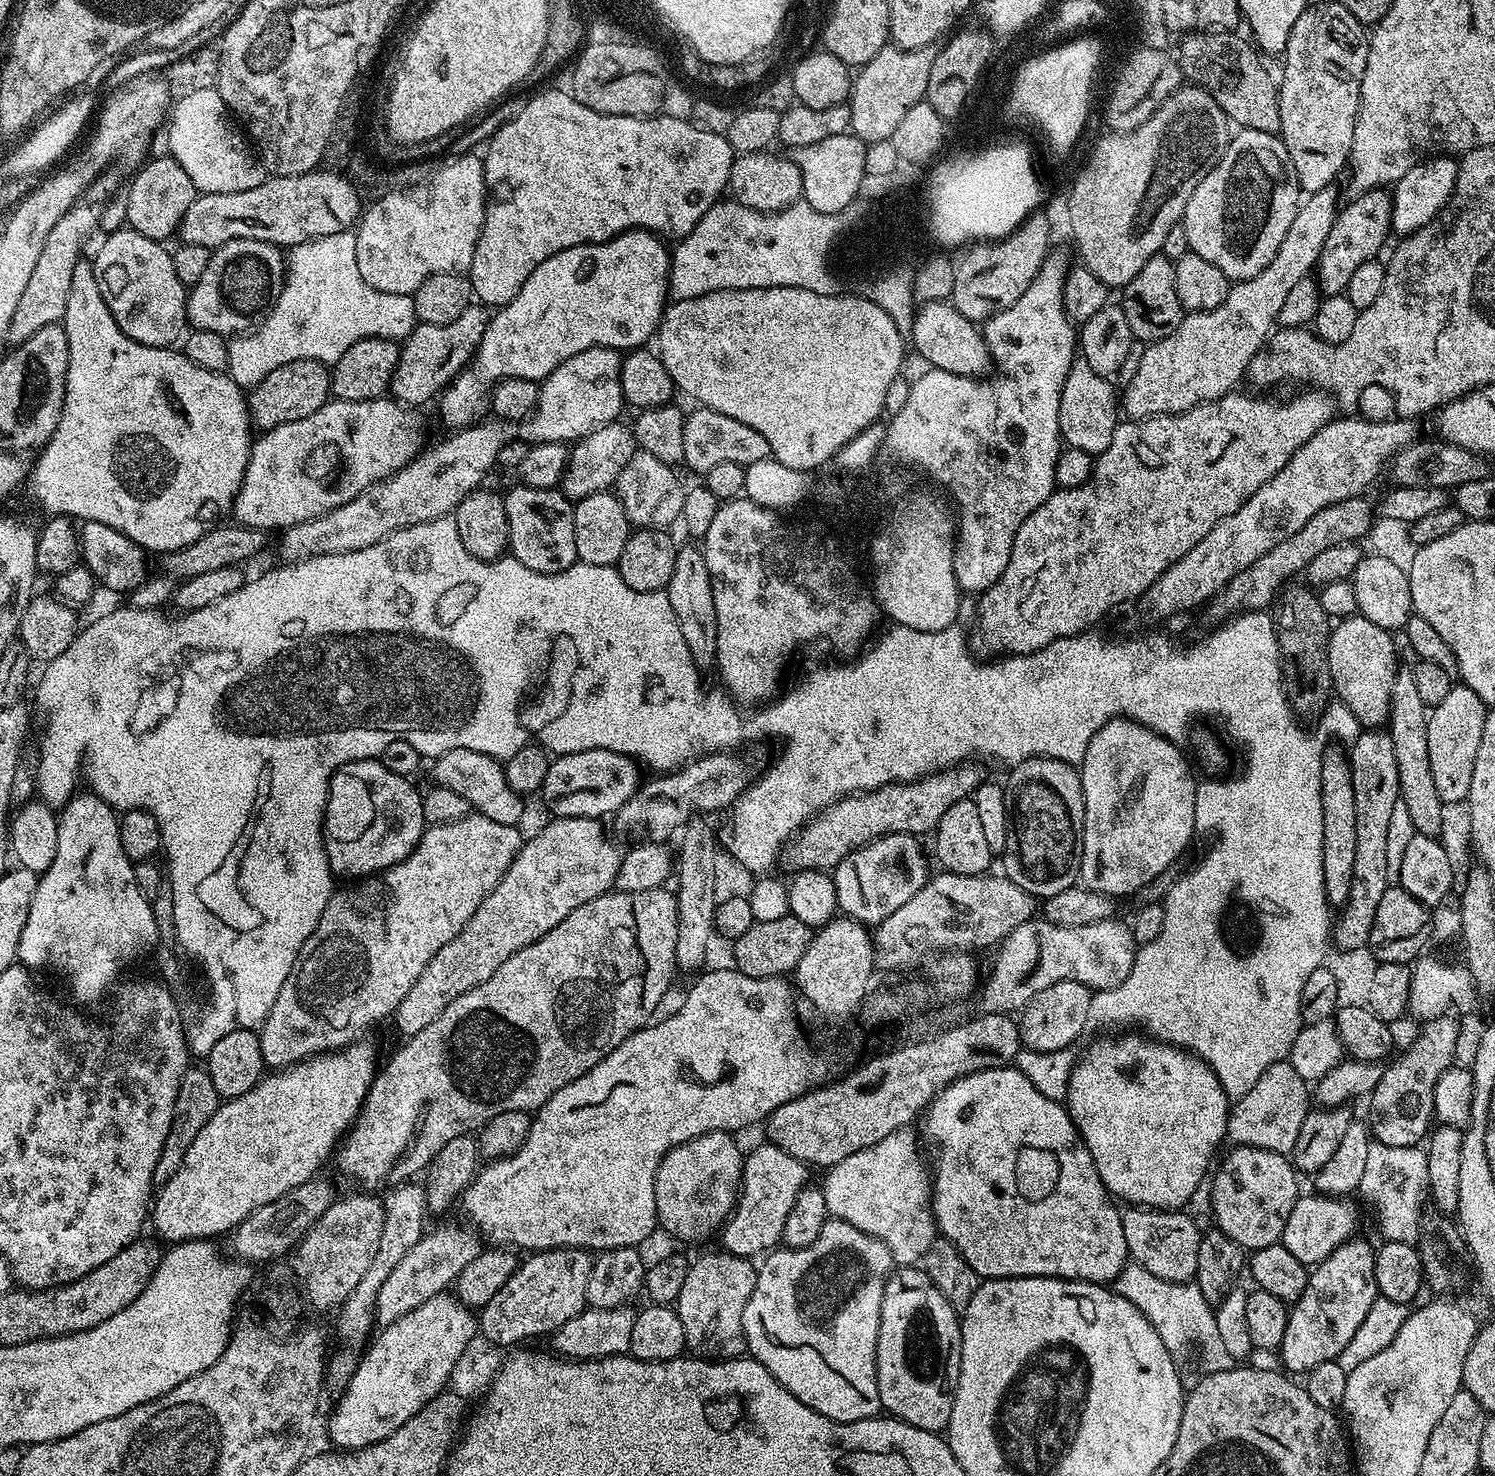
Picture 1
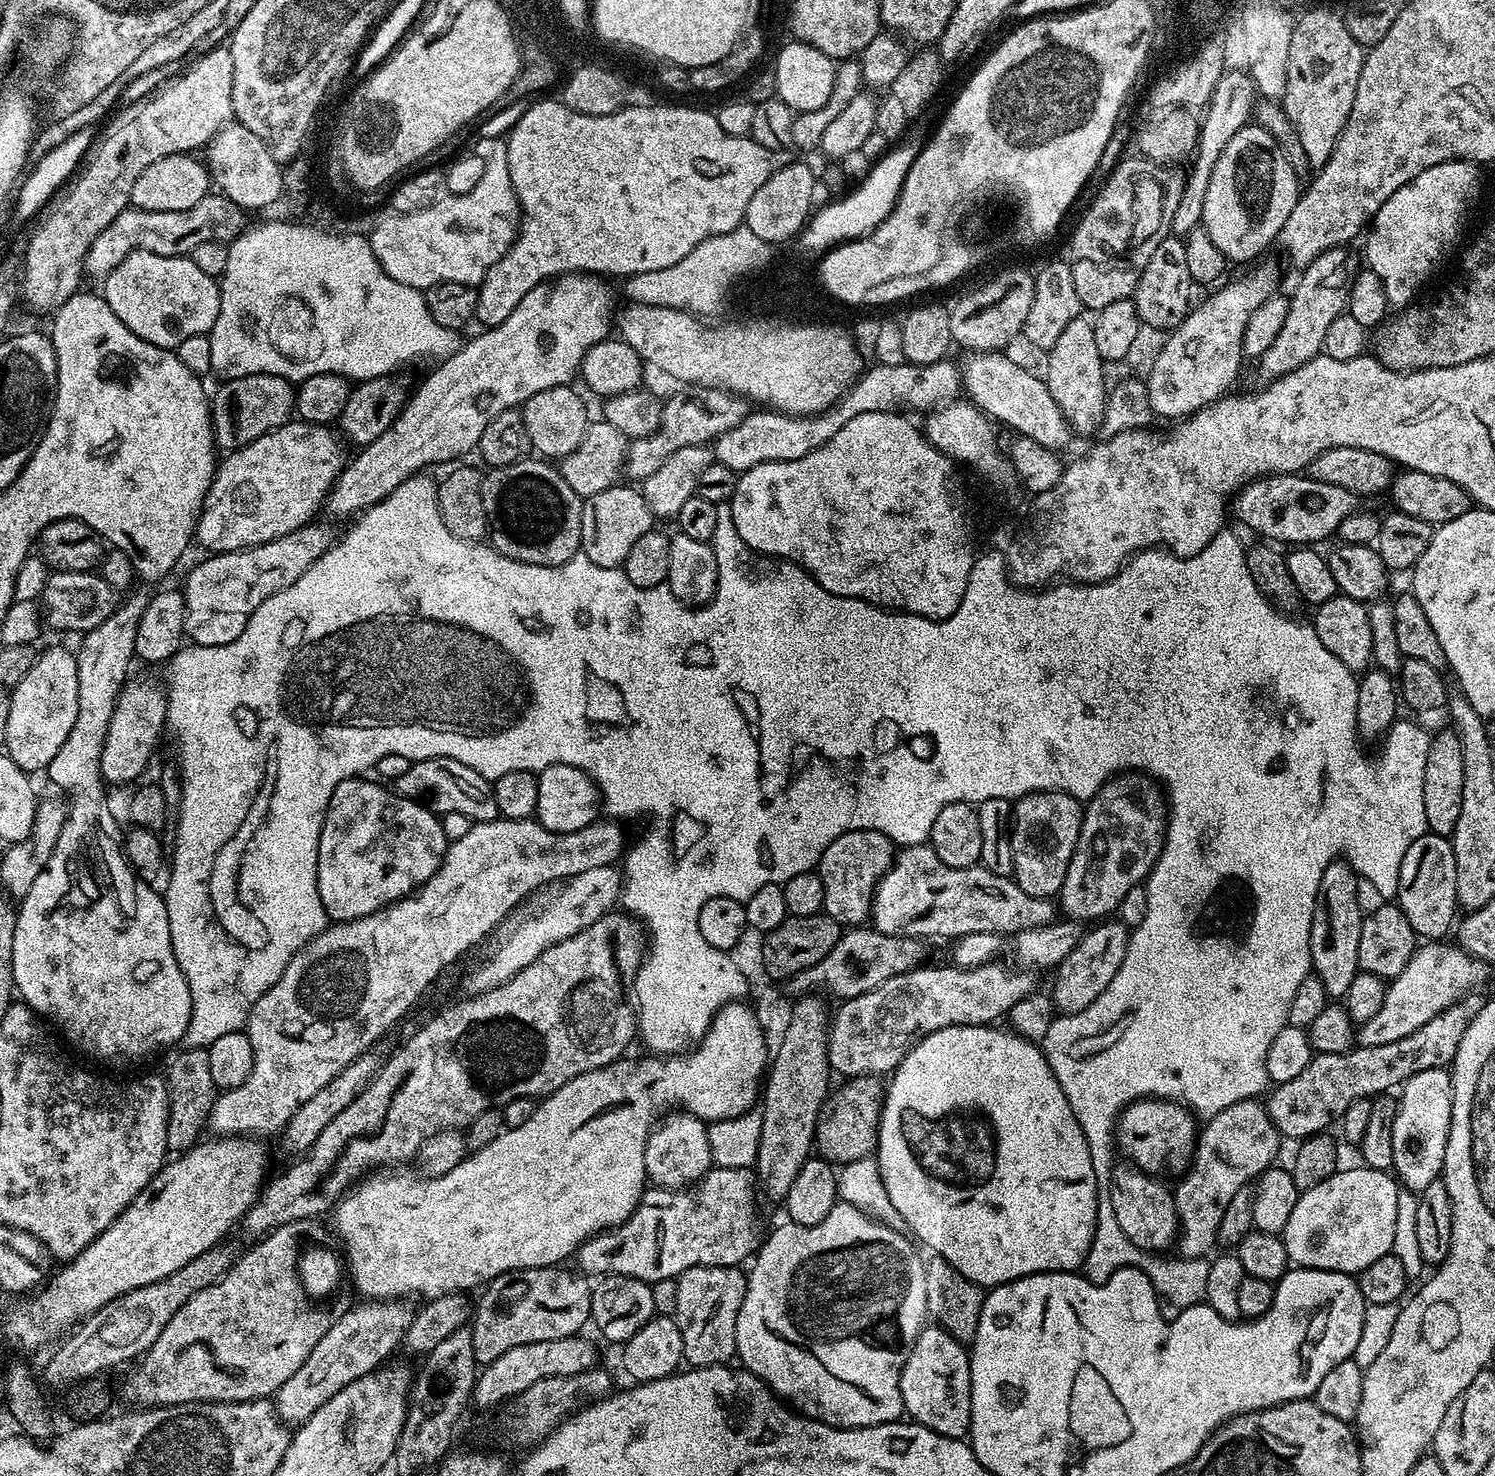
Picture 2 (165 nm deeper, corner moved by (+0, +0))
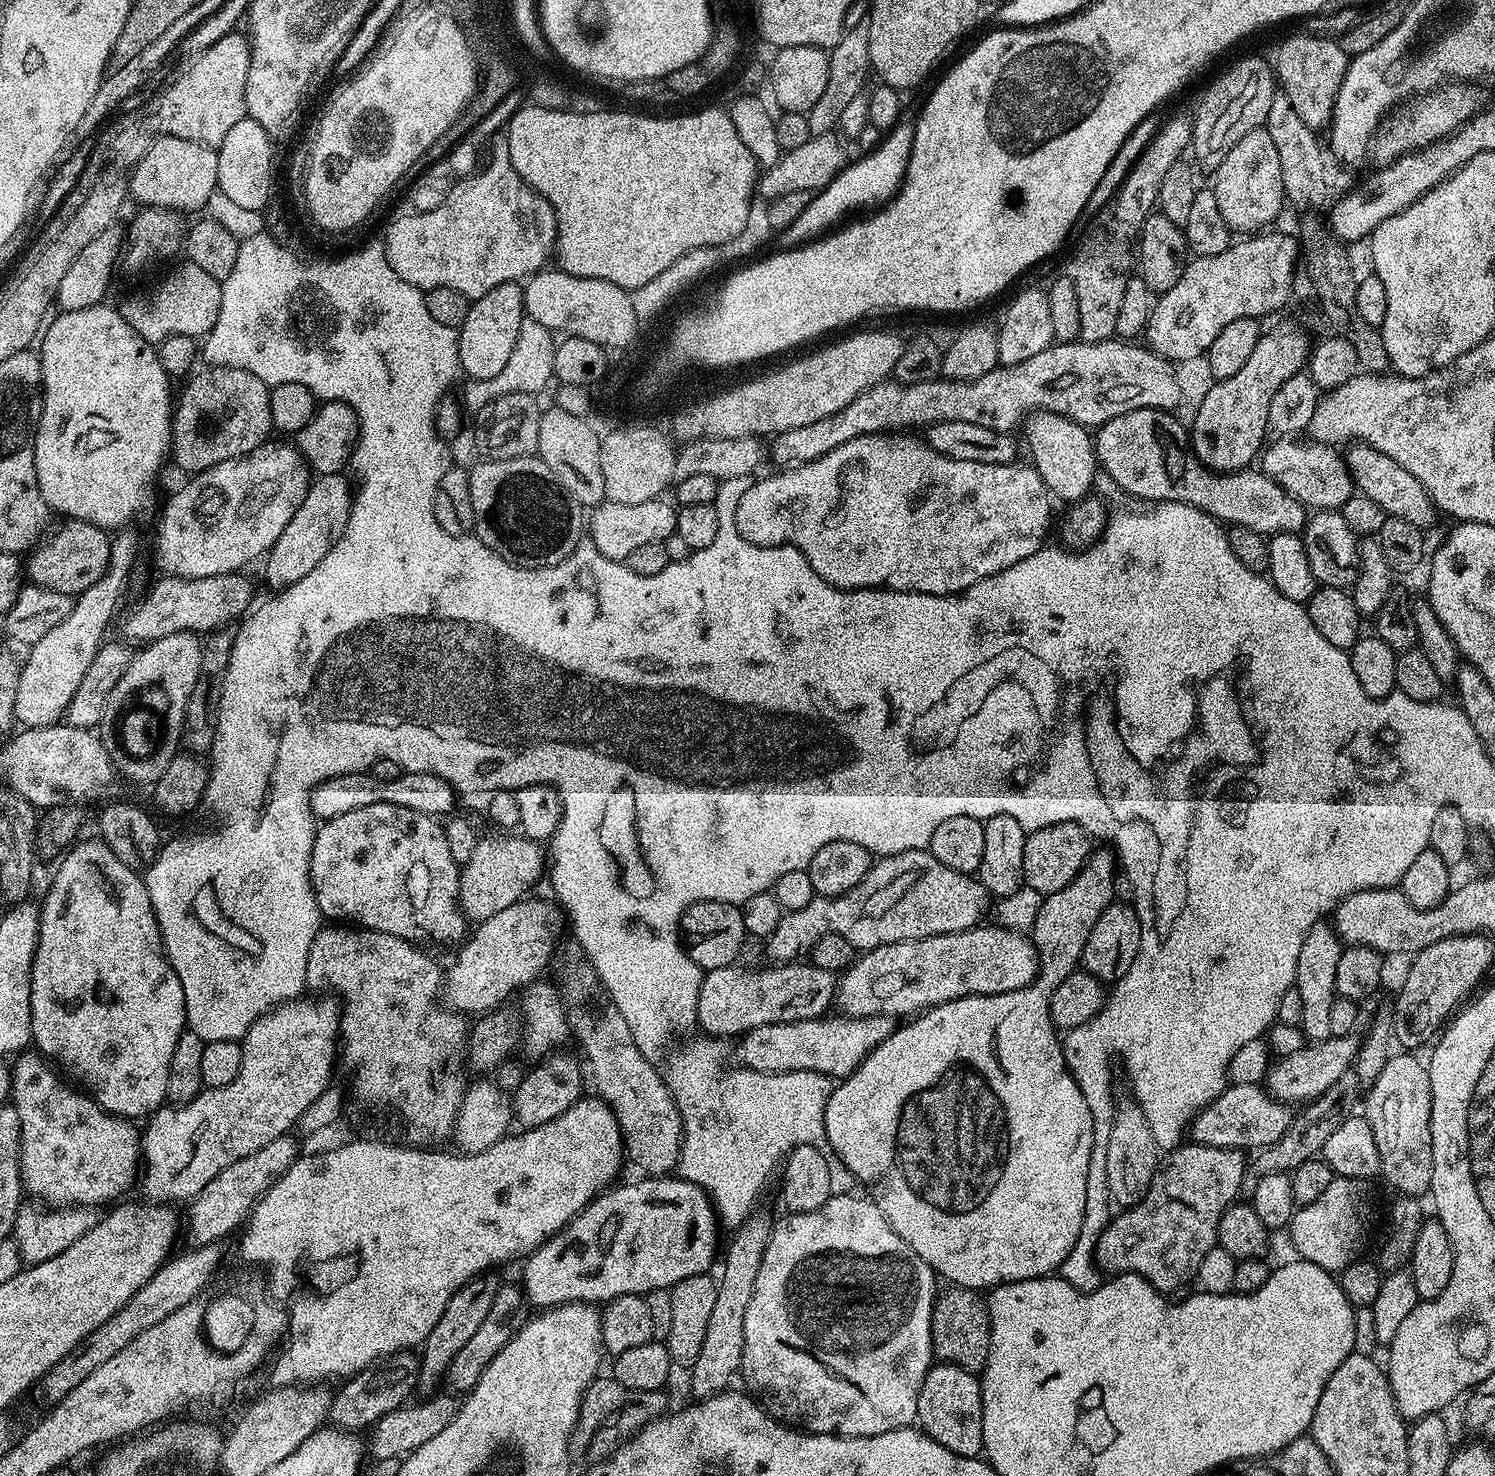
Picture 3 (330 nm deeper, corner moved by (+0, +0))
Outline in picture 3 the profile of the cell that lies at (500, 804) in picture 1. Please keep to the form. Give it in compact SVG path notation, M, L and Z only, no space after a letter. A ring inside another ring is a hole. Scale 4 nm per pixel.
M371 771L338 774L338 778L330 778L322 782L312 791L312 815L323 822L330 818L338 818L338 814L347 814L350 810L358 810L358 806L374 806L378 802L386 802L394 806L406 806L406 810L418 810L433 818L440 818L451 813L456 804L458 793L438 774L431 772L401 771L398 778L374 778Z

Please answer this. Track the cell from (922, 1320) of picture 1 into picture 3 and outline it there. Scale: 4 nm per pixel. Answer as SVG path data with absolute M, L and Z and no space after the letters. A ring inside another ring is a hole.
M933 1363L922 1382L922 1390L918 1394L918 1414L916 1419L919 1427L936 1445L946 1446L946 1450L952 1450L957 1456L979 1457L983 1453L982 1394L980 1393L980 1381L973 1373L962 1370L953 1364Z

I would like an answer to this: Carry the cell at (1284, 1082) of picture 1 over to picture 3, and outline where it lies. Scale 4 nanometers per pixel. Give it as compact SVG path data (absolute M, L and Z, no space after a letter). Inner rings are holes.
M1191 1142L1181 1143L1179 1148L1171 1149L1163 1157L1162 1163L1157 1168L1154 1178L1150 1182L1150 1190L1146 1190L1144 1197L1139 1200L1132 1208L1125 1208L1119 1214L1113 1215L1108 1221L1106 1230L1102 1234L1102 1238L1098 1240L1096 1247L1096 1266L1104 1274L1119 1274L1121 1272L1133 1272L1142 1278L1146 1278L1146 1282L1150 1282L1156 1288L1156 1291L1161 1294L1169 1294L1168 1292L1176 1292L1183 1284L1192 1284L1198 1274L1198 1266L1202 1266L1202 1258L1206 1258L1206 1254L1210 1254L1212 1248L1217 1247L1218 1241L1218 1226L1224 1211L1234 1203L1237 1197L1240 1196L1240 1187L1246 1167L1246 1157L1243 1151L1234 1148L1215 1148L1214 1146L1206 1146L1205 1144L1194 1144Z

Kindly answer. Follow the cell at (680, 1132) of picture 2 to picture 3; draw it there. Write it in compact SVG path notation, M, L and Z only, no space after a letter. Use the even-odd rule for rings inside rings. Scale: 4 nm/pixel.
M576 956L560 964L559 983L562 985L563 999L568 1002L574 999L580 1003L573 1010L571 1007L568 1016L571 1035L588 1055L586 1068L590 1073L591 1083L592 1080L596 1083L595 1091L620 1123L620 1135L624 1138L627 1159L637 1160L644 1171L641 1173L649 1177L667 1176L680 1161L680 1148L684 1145L684 1127L676 1099L664 1083L657 1065L644 1057L642 1050L634 1042L630 1026L626 1026L626 1018L622 1018L620 1011L611 1006L591 1008L588 1004L582 1004L592 987L597 987L598 981L587 959Z

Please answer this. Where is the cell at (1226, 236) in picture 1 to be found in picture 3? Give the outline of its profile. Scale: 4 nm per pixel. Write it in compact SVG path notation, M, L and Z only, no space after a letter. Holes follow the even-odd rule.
M1267 127L1252 129L1238 141L1218 166L1214 179L1216 184L1213 183L1210 189L1217 196L1218 207L1228 227L1237 233L1252 234L1267 229L1264 227L1268 223L1271 225L1286 208L1282 162L1278 159L1278 149L1274 147Z

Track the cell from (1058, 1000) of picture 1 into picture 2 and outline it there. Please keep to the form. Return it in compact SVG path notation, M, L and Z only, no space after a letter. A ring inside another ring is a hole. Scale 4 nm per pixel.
M1100 922L1085 931L1082 942L1070 950L1070 954L1055 969L1056 981L1050 987L1052 1003L1057 1013L1069 1016L1080 1014L1110 986L1114 974L1122 966L1122 958L1126 958L1126 946L1130 942L1129 929L1119 922Z

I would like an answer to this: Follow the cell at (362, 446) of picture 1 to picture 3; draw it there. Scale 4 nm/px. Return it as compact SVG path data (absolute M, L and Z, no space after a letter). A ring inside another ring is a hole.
M265 442L259 444L253 452L245 456L239 456L233 460L226 462L218 462L214 466L210 466L205 472L195 473L191 477L189 484L184 484L168 501L164 504L164 509L160 512L160 521L156 524L156 564L159 570L165 576L181 576L189 580L190 578L212 577L214 574L230 574L231 572L240 572L244 570L251 560L259 561L261 557L267 554L274 546L274 542L278 542L278 534L282 534L282 530L286 530L286 525L290 522L290 518L294 518L294 510L298 510L298 506L302 506L302 498L306 498L308 486L310 483L310 469L304 457L291 443L288 444L272 444L273 442Z

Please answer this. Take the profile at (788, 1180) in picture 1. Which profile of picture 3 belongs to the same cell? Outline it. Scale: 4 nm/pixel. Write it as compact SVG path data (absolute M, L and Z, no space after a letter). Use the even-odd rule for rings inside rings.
M676 1174L640 1179L644 1180L624 1184L621 1188L609 1187L588 1203L571 1224L555 1232L523 1261L522 1291L531 1307L533 1304L536 1310L547 1310L558 1304L577 1302L600 1306L622 1294L644 1296L650 1290L671 1289L673 1284L709 1271L722 1233L712 1199L697 1184L681 1180Z

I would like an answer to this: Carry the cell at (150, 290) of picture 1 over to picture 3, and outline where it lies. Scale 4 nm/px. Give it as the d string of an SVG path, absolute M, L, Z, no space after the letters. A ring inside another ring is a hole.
M183 262L165 280L160 280L149 292L140 292L132 296L118 311L129 326L143 340L156 346L160 341L174 334L186 334L203 338L218 322L218 310L222 310L221 281L210 278L206 270L194 266L191 262Z

